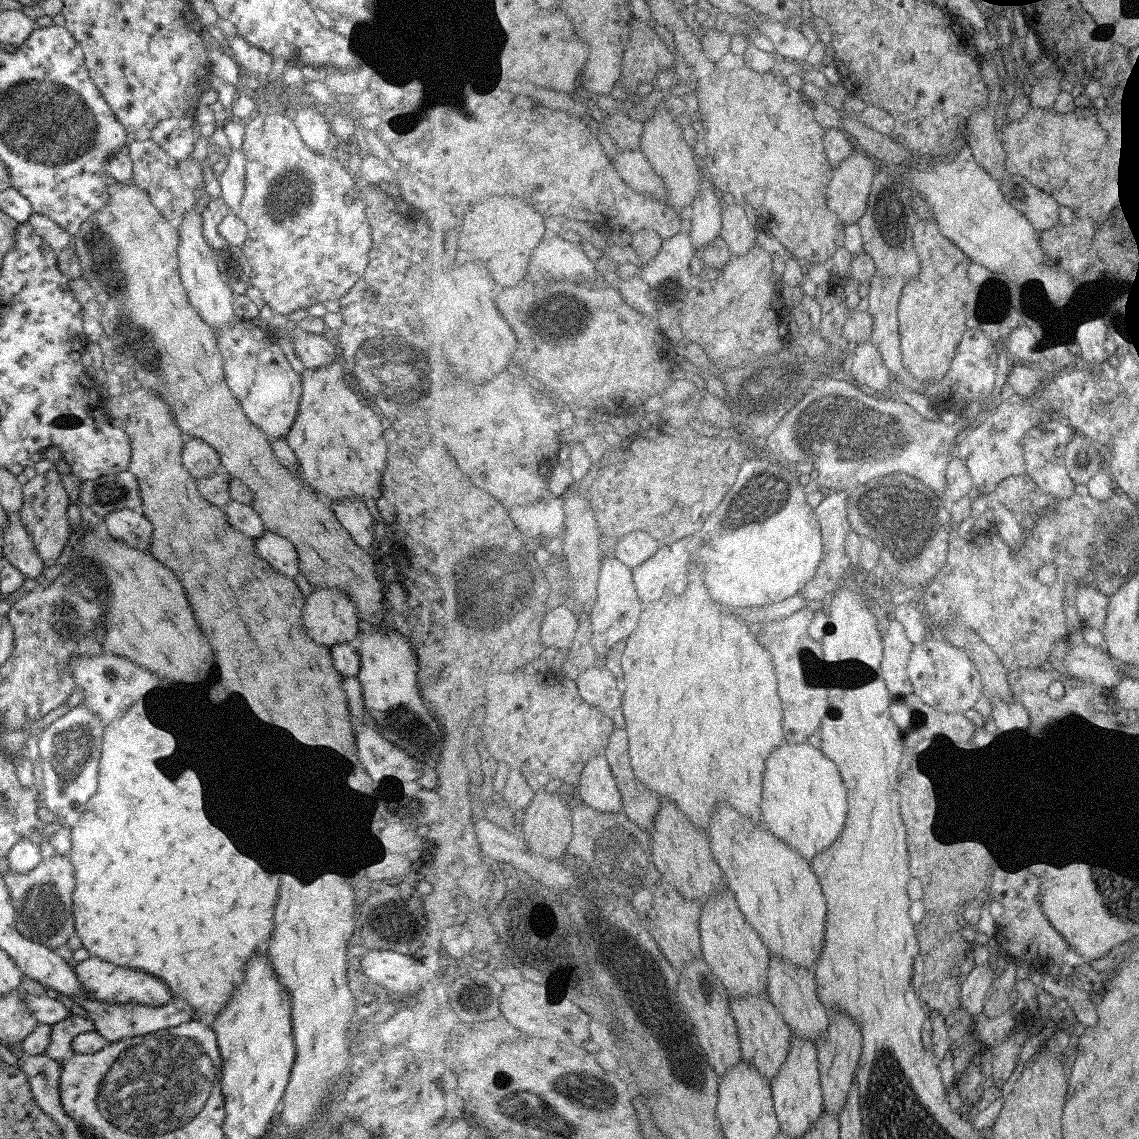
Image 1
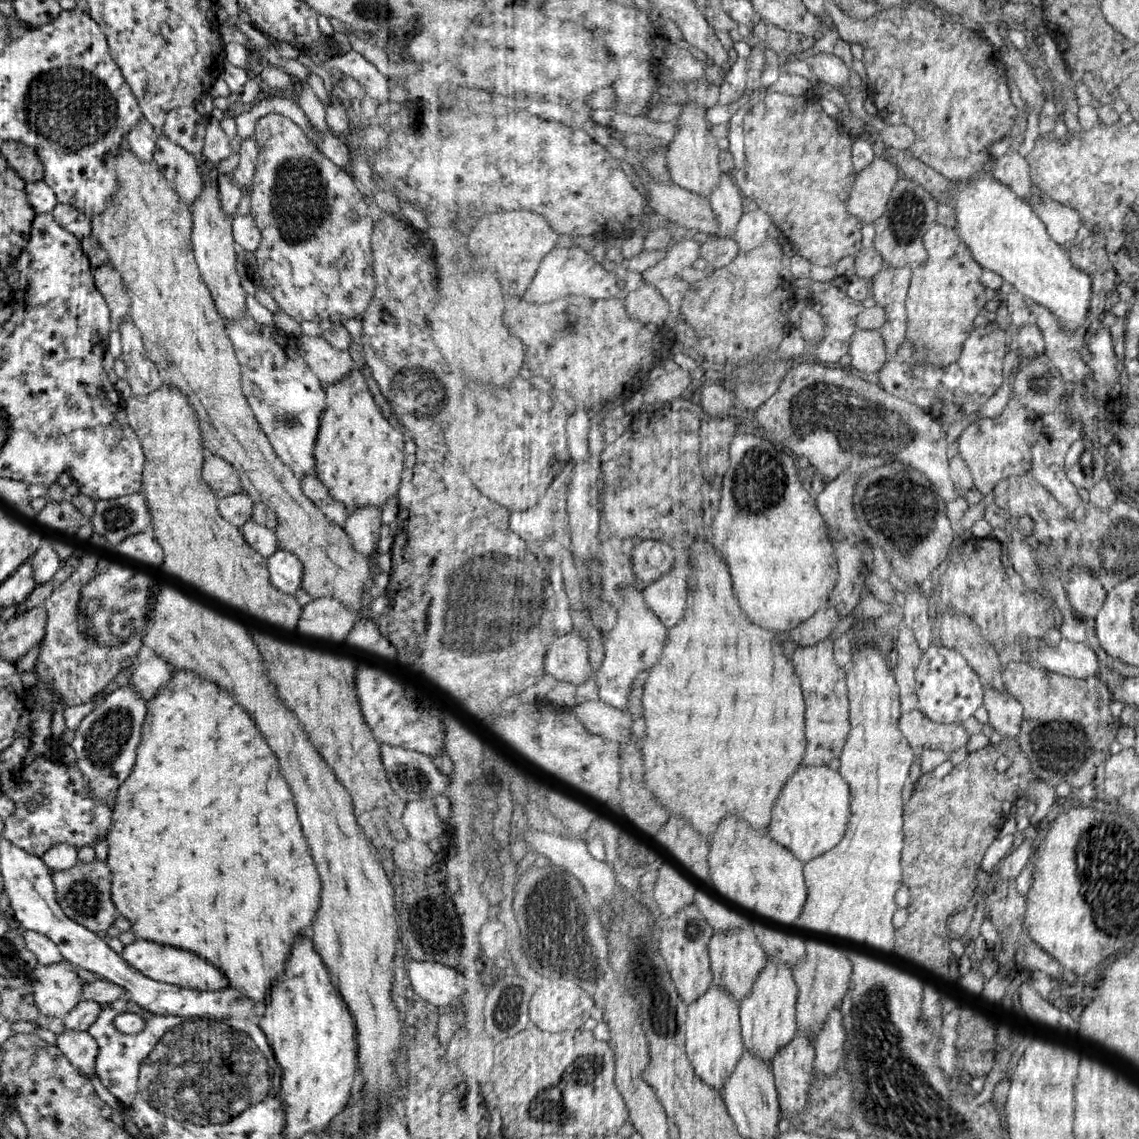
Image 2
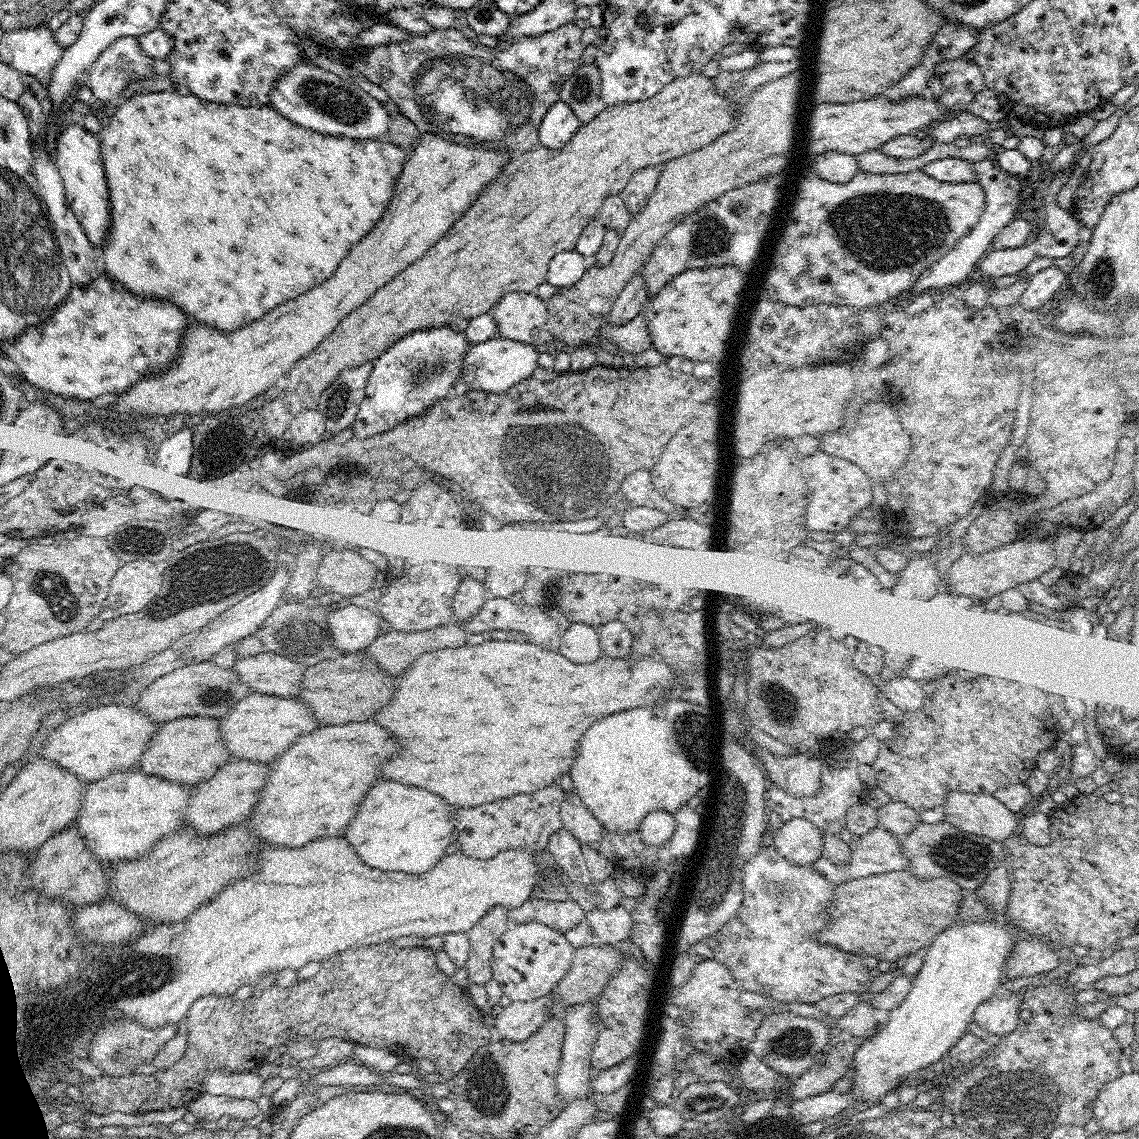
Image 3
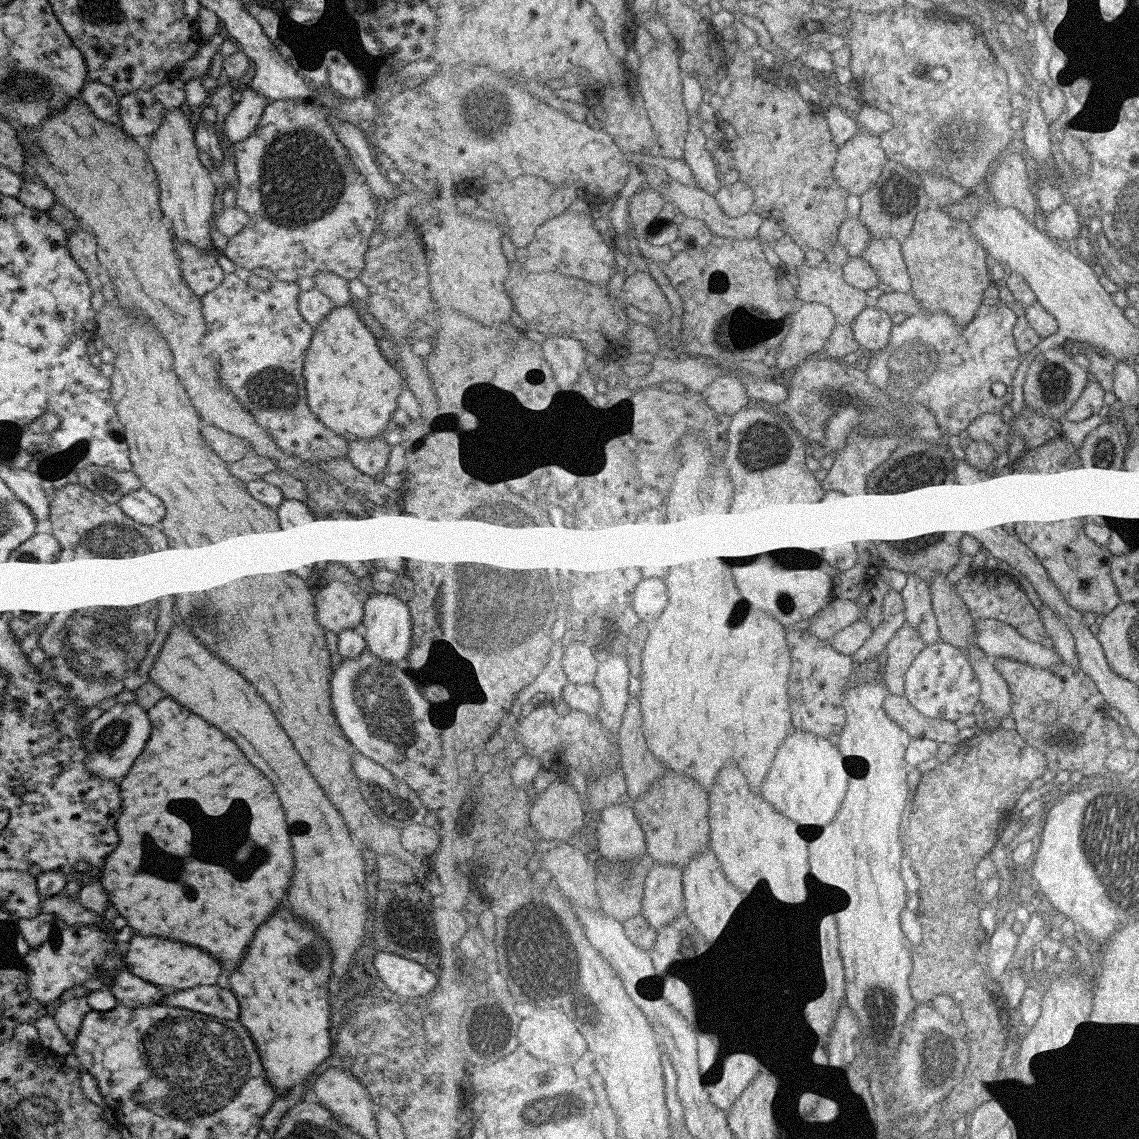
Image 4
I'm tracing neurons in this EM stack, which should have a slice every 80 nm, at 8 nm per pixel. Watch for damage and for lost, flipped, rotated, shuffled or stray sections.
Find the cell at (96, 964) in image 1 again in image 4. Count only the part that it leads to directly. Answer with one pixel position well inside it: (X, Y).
(174, 966)

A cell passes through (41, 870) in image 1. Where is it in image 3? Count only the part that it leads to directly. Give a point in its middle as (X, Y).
(122, 60)

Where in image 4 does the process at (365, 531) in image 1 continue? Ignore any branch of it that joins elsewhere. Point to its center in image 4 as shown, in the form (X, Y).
(370, 457)

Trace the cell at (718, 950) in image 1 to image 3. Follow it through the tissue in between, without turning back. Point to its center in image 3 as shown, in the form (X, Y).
(260, 727)

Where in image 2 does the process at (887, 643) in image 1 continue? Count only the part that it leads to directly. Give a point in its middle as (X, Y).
(909, 654)

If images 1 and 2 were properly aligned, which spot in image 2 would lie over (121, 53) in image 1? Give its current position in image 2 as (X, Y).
(145, 38)

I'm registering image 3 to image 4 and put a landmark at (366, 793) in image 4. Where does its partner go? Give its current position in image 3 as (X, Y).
(346, 369)

